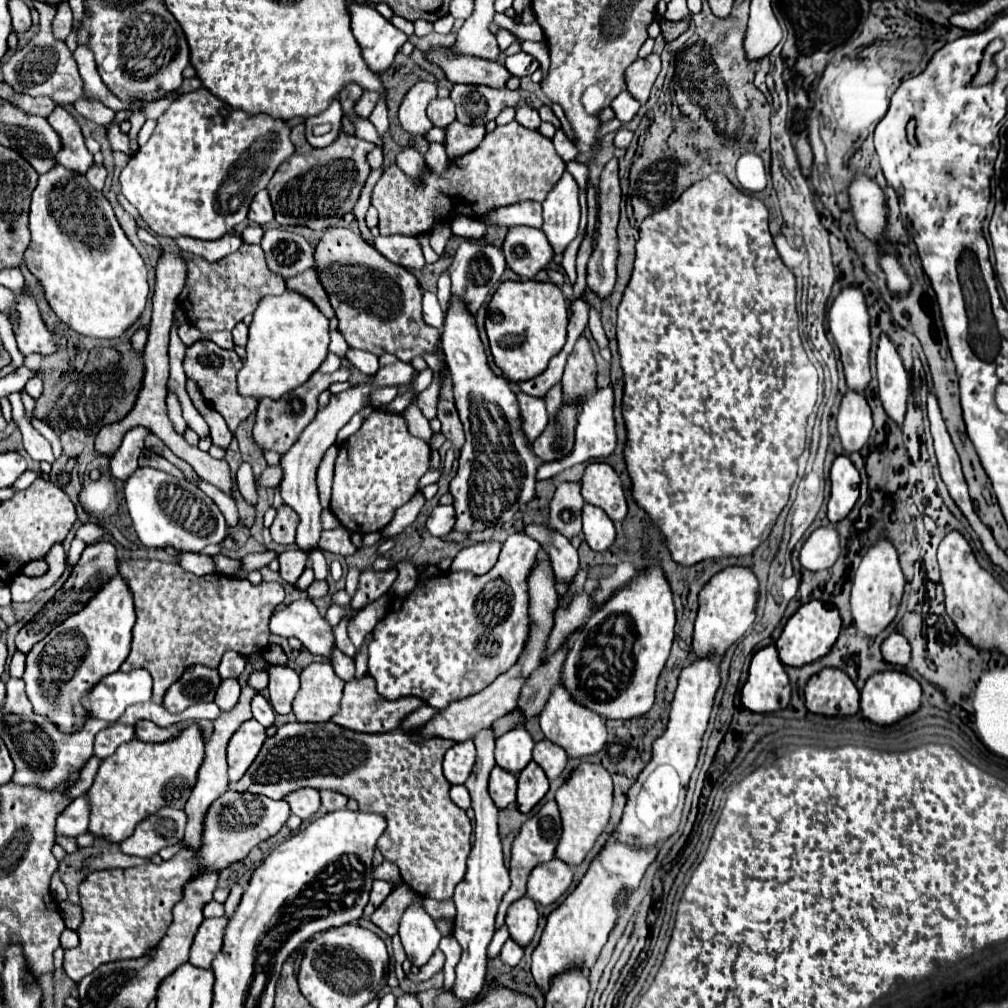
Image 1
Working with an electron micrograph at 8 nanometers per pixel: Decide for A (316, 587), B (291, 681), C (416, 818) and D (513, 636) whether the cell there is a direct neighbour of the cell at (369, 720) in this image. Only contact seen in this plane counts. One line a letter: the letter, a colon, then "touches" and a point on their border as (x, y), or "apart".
A: apart
B: apart
C: touches (362, 731)
D: touches (397, 697)

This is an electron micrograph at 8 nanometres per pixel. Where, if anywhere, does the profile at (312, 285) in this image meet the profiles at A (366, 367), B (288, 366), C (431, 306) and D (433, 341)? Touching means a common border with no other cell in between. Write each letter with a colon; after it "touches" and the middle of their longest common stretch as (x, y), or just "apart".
A: apart
B: touches (311, 300)
C: apart
D: touches (325, 290)

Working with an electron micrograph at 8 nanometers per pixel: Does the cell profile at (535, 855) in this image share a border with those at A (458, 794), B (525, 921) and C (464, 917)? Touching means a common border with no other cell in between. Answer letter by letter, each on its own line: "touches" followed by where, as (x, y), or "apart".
A: apart
B: touches (509, 905)
C: touches (502, 898)

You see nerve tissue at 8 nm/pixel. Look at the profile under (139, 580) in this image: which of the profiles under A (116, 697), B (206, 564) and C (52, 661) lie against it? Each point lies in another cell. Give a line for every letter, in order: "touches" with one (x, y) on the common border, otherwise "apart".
A: touches (150, 675)
B: touches (192, 572)
C: touches (134, 613)

